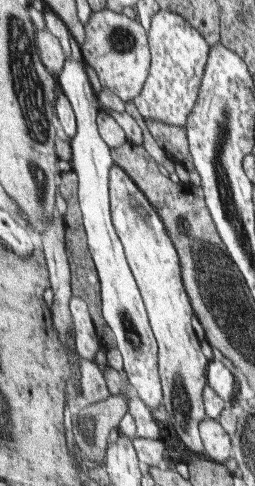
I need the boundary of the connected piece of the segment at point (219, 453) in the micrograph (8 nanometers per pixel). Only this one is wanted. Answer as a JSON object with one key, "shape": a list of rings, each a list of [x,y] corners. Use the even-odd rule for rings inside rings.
{"shape":[[[217,419],[204,420],[200,423],[200,436],[204,441],[204,452],[208,459],[217,463],[225,462],[231,456],[229,433],[221,428]]]}

